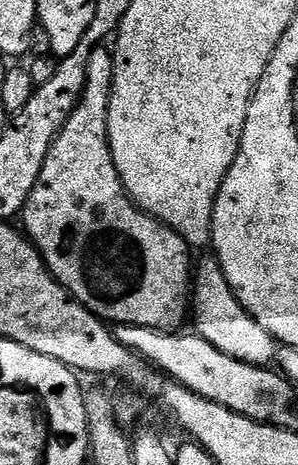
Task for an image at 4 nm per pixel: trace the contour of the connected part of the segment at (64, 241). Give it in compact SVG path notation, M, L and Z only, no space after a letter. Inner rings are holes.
M103 47L92 51L92 56L88 58L88 83L84 87L81 97L78 99L78 106L72 111L72 115L68 119L68 123L60 131L60 135L52 143L52 147L48 151L48 159L44 159L44 167L40 171L40 179L36 179L36 187L32 187L32 195L28 195L28 203L25 209L22 210L20 214L20 221L26 224L26 229L24 228L24 233L27 238L32 242L35 249L38 250L39 257L42 258L43 263L46 265L46 269L50 274L58 280L58 282L70 292L71 297L75 297L80 304L86 309L91 309L92 312L96 314L97 317L102 318L103 321L107 323L113 323L115 326L119 325L139 325L140 327L148 327L149 329L160 329L163 331L174 331L179 328L178 325L182 320L187 320L188 317L188 302L192 297L192 260L190 261L190 253L192 254L191 246L186 244L185 239L180 236L176 231L172 231L167 227L167 225L162 224L161 221L157 221L155 217L150 216L143 209L138 208L134 204L134 198L127 193L124 183L120 179L120 171L116 171L116 163L112 159L112 151L110 150L110 140L108 139L108 107L110 106L110 92L112 91L112 79L114 78L114 54L109 48Z

